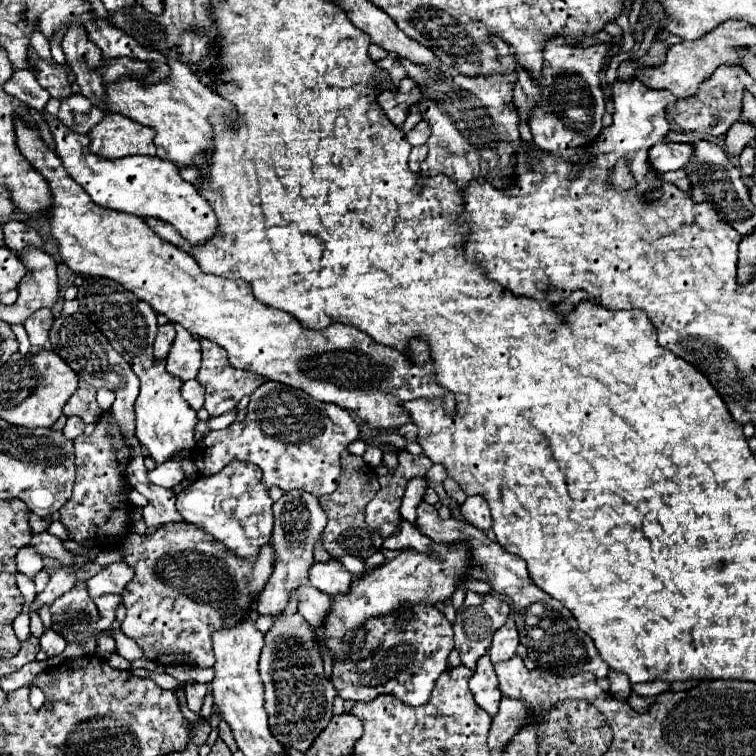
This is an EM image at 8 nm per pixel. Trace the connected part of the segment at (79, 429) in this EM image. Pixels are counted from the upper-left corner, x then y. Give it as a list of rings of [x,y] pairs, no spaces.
[[[70,416],[66,426],[64,426],[64,436],[74,440],[74,438],[78,438],[84,432],[84,426],[86,424],[84,424],[84,420],[80,420],[80,416]]]

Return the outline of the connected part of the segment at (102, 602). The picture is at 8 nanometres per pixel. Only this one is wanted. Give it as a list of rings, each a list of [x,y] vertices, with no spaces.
[[[106,594],[106,596],[100,596],[100,598],[94,600],[94,604],[100,610],[100,618],[96,623],[97,631],[102,631],[112,626],[114,614],[116,614],[116,608],[120,606],[120,601],[121,596],[116,594]]]

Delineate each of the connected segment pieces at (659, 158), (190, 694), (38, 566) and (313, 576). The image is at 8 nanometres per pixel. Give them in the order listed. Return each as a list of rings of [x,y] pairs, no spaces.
[[[658,142],[650,148],[648,160],[658,174],[666,174],[670,170],[684,168],[692,158],[692,144],[686,142]]]
[[[188,682],[184,690],[186,690],[186,704],[188,704],[188,708],[190,708],[192,712],[200,714],[202,700],[204,700],[204,696],[206,696],[208,690],[206,690],[206,688],[200,688],[198,682]]]
[[[32,544],[24,546],[18,554],[16,554],[16,562],[18,562],[18,572],[28,574],[30,578],[34,578],[34,574],[38,570],[42,570],[42,556],[38,550],[34,550]]]
[[[334,558],[326,562],[314,562],[308,574],[310,574],[310,584],[330,596],[348,592],[352,582],[352,574],[344,568],[340,560],[334,560]]]

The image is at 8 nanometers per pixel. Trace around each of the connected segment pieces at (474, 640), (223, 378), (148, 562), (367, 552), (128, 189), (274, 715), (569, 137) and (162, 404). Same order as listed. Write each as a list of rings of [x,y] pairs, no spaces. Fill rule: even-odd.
[[[472,590],[466,592],[466,600],[462,608],[456,612],[456,622],[452,626],[454,626],[454,648],[460,652],[462,662],[470,670],[474,670],[476,660],[490,650],[492,634],[508,622],[508,616],[510,616],[510,606],[504,600],[498,600],[496,596],[490,594],[476,594]]]
[[[198,338],[200,340],[200,346],[202,346],[202,366],[200,366],[200,372],[196,376],[196,380],[204,386],[206,390],[206,402],[204,402],[204,408],[208,410],[210,416],[222,416],[230,410],[236,408],[236,404],[244,398],[244,396],[250,396],[262,382],[264,382],[264,376],[260,374],[254,374],[254,372],[244,372],[244,370],[236,370],[232,368],[232,364],[228,362],[228,356],[226,352],[214,344],[212,340],[208,338]]]
[[[186,522],[164,524],[156,532],[144,534],[144,536],[138,536],[132,532],[122,540],[118,550],[122,552],[122,560],[134,568],[134,578],[126,584],[122,592],[126,618],[120,630],[128,638],[136,640],[136,644],[144,650],[144,656],[152,662],[158,660],[160,664],[190,664],[190,666],[200,666],[200,668],[214,666],[210,634],[214,630],[236,624],[240,616],[244,616],[246,608],[250,606],[252,596],[258,596],[258,592],[268,582],[272,564],[274,564],[272,560],[274,554],[270,546],[264,546],[260,550],[262,554],[256,560],[258,564],[250,564],[238,558],[234,552],[230,552],[224,544],[214,540],[210,534]]]
[[[344,452],[342,476],[340,476],[340,484],[336,492],[332,492],[330,496],[320,496],[320,506],[328,514],[328,526],[326,526],[326,532],[322,534],[322,546],[330,556],[338,558],[338,556],[352,554],[356,558],[366,560],[368,556],[372,556],[376,550],[382,548],[382,536],[370,530],[364,522],[364,508],[376,496],[378,490],[380,490],[380,484],[378,484],[374,468],[368,466],[360,456]]]
[[[44,114],[44,120],[50,124],[56,142],[56,154],[62,158],[64,168],[80,186],[86,188],[98,206],[140,218],[160,218],[172,224],[190,246],[206,244],[212,240],[212,236],[216,236],[218,218],[212,206],[204,196],[200,196],[194,184],[182,180],[178,168],[172,162],[160,160],[158,156],[126,156],[122,160],[102,160],[88,150],[88,136],[70,132],[64,128],[64,124],[60,124],[56,118],[50,118],[48,114]]]
[[[300,614],[278,620],[264,634],[264,648],[260,654],[260,676],[264,682],[266,712],[270,730],[280,744],[306,752],[314,738],[326,728],[332,718],[332,700],[336,690],[324,676],[320,652],[314,644],[312,628]]]
[[[618,40],[612,42],[600,42],[588,48],[582,46],[568,46],[568,44],[554,44],[554,42],[546,42],[544,44],[544,66],[542,66],[542,78],[538,80],[540,86],[540,102],[536,104],[536,108],[532,108],[532,116],[528,118],[528,126],[532,130],[534,136],[534,144],[538,148],[544,148],[548,152],[554,154],[562,154],[566,160],[574,160],[576,158],[576,150],[584,144],[590,144],[602,130],[602,114],[606,112],[606,102],[604,102],[604,90],[600,84],[600,66],[606,58],[606,54],[610,52],[610,48],[618,44]]]
[[[88,276],[78,286],[80,312],[84,312],[110,340],[112,348],[128,360],[136,376],[140,378],[140,394],[136,400],[136,438],[146,448],[146,452],[156,462],[168,462],[176,456],[178,450],[190,450],[196,444],[196,412],[190,404],[180,396],[182,382],[168,374],[164,362],[156,362],[152,354],[152,344],[156,338],[156,312],[138,300],[132,292],[110,278],[94,278]]]

